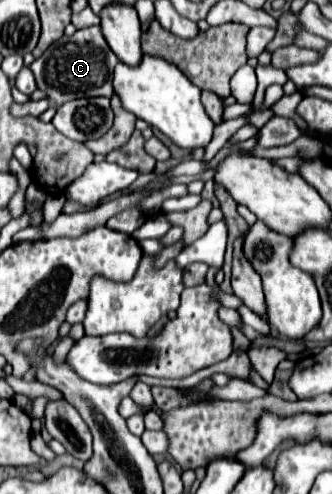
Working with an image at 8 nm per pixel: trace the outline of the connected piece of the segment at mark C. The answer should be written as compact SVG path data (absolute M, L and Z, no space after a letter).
M89 26L77 30L73 36L63 36L55 44L51 44L31 66L37 80L37 88L47 94L53 104L63 104L73 98L91 98L91 96L111 96L111 74L117 66L117 56L111 52L109 44L101 34L101 26Z

